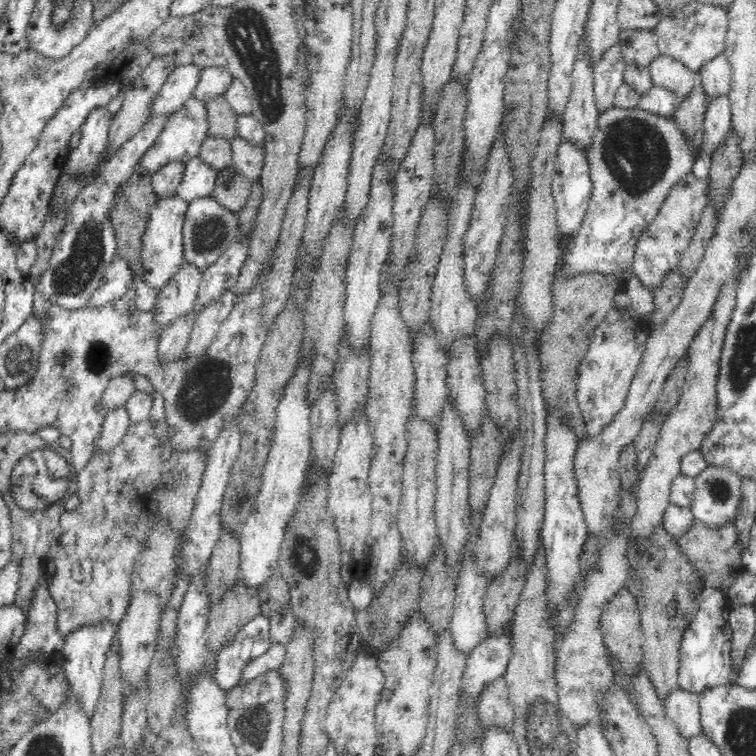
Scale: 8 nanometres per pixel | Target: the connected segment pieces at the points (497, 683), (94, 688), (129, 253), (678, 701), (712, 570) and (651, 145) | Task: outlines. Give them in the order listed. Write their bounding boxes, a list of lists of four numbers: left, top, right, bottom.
[[478,677,514,733],[62,620,117,719],[109,163,158,276],[663,689,703,739],[677,521,745,594],[564,105,696,277]]

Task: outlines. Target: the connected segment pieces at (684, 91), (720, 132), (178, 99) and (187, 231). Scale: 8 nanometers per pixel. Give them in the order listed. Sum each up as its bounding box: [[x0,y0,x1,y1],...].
[[649,54,699,101],[701,94,731,154],[150,64,201,116],[183,196,239,270]]

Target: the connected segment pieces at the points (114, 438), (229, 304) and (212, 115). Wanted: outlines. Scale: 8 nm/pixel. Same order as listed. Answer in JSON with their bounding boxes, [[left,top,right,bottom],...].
[[94,405,131,454],[185,288,236,358],[205,96,237,140]]

